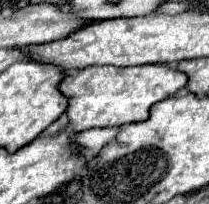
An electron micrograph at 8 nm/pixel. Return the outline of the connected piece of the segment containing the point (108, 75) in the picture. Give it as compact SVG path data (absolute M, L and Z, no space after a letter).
M98 65L72 71L60 83L60 91L70 99L68 119L76 133L92 127L118 127L132 121L144 121L150 115L150 107L166 97L176 95L188 85L188 75L172 69L172 65L138 65L138 67L112 67Z

